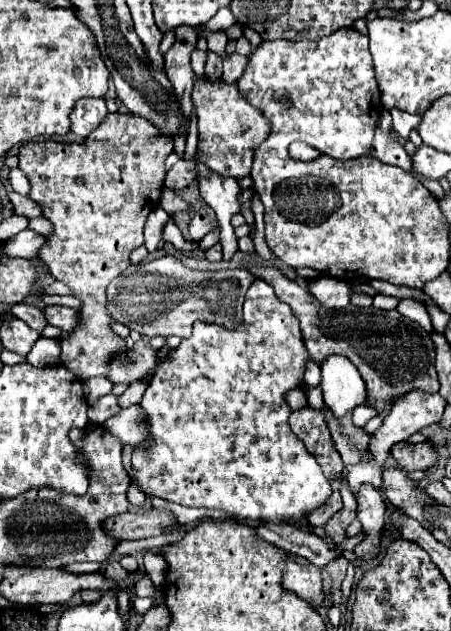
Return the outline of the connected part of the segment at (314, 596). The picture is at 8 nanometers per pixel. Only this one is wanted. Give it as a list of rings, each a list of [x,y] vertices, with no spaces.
[[[285,557],[283,589],[293,591],[297,597],[305,599],[313,609],[325,605],[325,591],[321,581],[321,569],[317,565],[297,565],[291,557]]]

